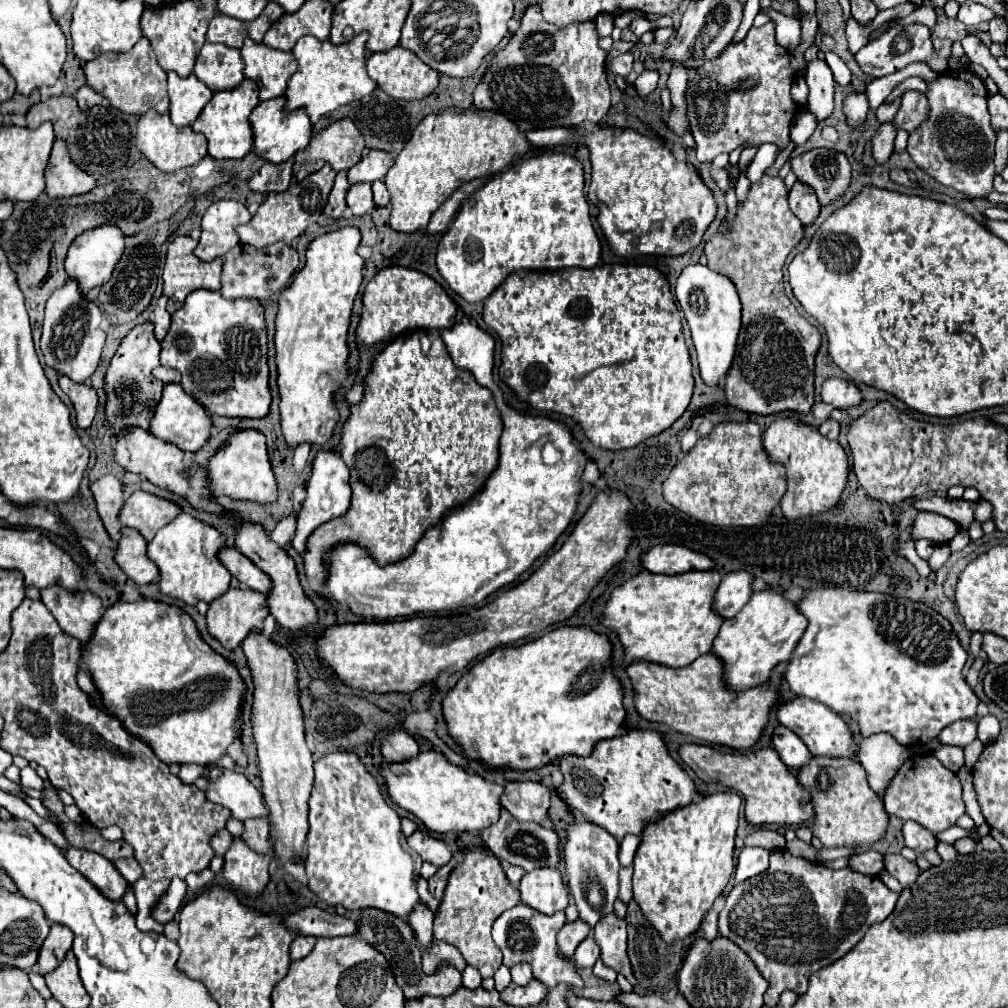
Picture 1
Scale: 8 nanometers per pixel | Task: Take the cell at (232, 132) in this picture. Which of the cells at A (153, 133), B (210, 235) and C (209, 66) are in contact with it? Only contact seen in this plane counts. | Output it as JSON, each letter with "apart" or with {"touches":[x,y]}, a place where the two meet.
{"A":{"touches":[203,136]},"B":"apart","C":{"touches":[230,88]}}

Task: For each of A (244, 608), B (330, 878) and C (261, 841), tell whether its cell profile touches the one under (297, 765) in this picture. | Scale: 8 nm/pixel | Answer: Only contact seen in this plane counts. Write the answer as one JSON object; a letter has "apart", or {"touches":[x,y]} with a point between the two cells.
{"A":{"touches":[248,636]},"B":{"touches":[308,805]},"C":{"touches":[269,831]}}

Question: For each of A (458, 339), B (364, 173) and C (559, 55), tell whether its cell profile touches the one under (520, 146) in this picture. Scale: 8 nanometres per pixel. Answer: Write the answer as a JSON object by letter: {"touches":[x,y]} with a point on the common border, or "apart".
{"A":"apart","B":{"touches":[389,169]},"C":{"touches":[501,114]}}

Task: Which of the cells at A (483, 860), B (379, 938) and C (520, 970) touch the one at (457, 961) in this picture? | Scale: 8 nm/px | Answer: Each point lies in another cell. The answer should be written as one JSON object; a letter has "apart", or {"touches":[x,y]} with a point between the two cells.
{"A":{"touches":[454,947]},"B":{"touches":[422,966]},"C":"apart"}

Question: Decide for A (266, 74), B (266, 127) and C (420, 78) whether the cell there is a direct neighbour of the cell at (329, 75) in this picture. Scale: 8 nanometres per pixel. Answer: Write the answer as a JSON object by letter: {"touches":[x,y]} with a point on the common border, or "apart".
{"A":{"touches":[293,73]},"B":{"touches":[295,110]},"C":{"touches":[367,71]}}

